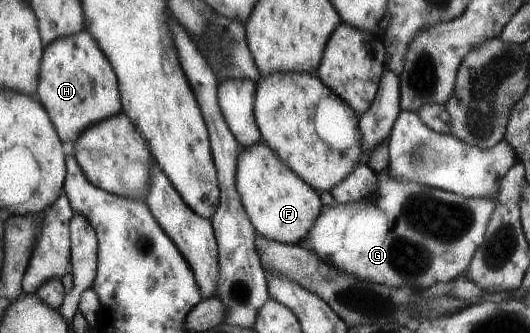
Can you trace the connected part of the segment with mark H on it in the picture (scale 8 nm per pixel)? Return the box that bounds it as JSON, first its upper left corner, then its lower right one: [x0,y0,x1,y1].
[35,31,122,147]

